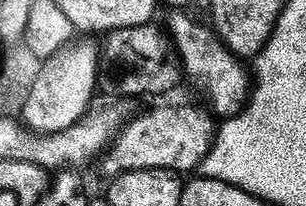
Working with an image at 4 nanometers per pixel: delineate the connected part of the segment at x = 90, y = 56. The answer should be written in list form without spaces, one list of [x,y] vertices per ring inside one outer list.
[[[76,42],[43,61],[20,117],[23,125],[35,135],[54,135],[85,119],[96,90],[101,60],[101,49],[96,42]]]

